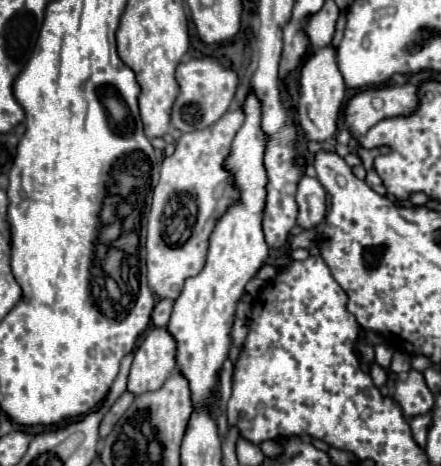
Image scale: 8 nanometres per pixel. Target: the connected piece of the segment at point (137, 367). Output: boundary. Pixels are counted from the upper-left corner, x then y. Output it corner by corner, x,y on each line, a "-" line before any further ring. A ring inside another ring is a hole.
152,327
134,353
128,391
140,395
156,391
176,369
176,341
164,327

